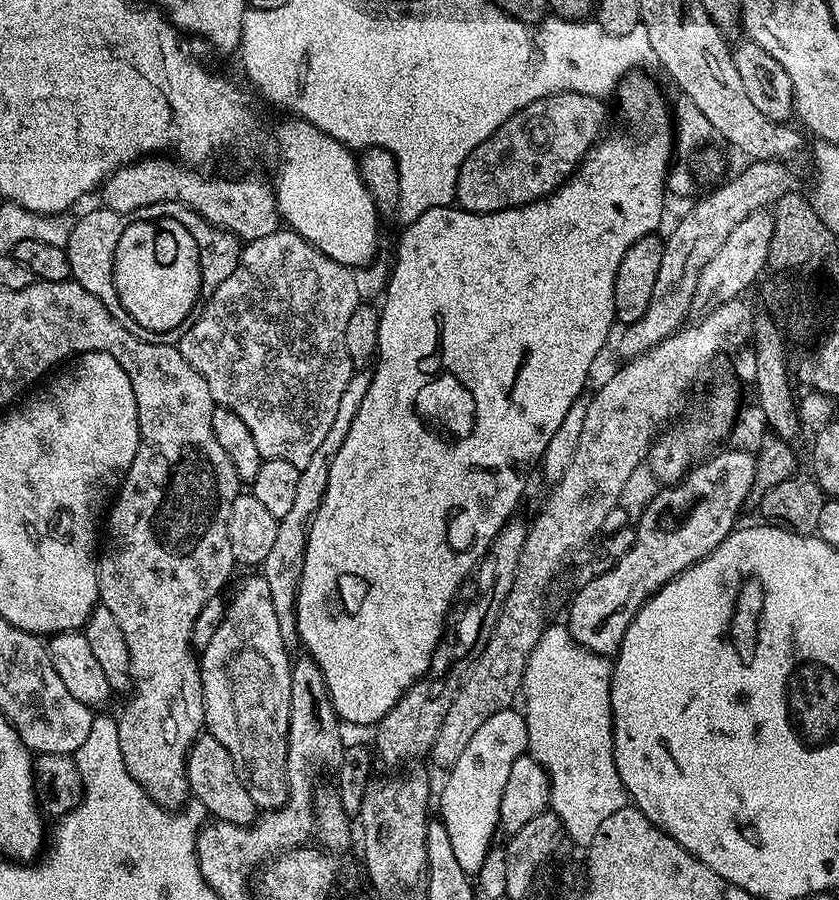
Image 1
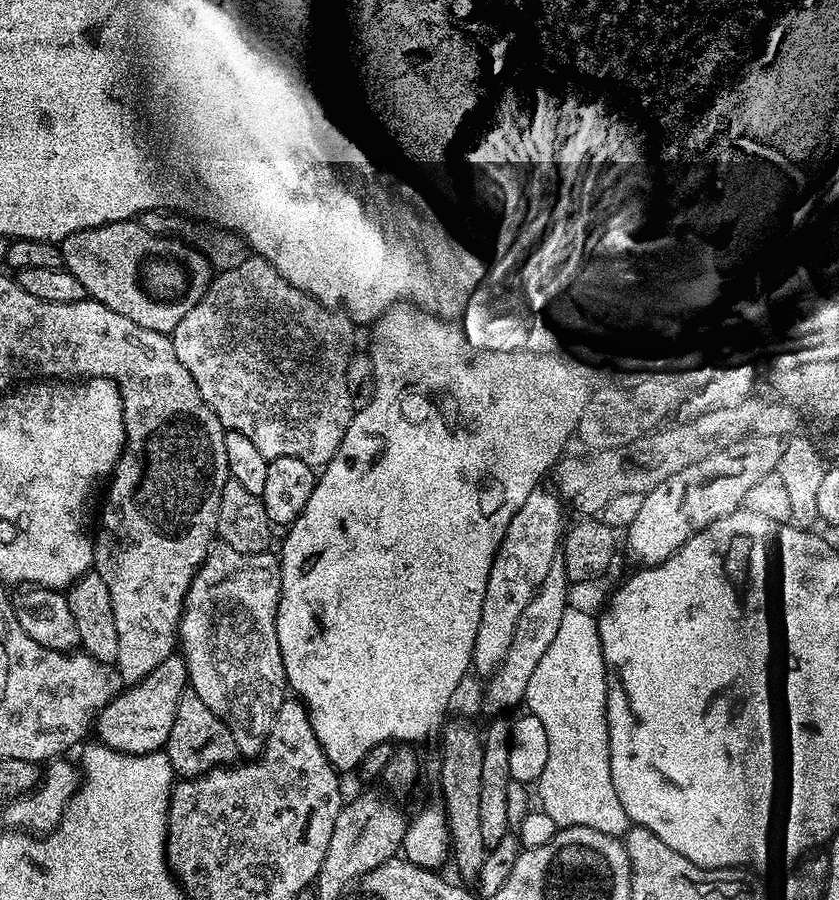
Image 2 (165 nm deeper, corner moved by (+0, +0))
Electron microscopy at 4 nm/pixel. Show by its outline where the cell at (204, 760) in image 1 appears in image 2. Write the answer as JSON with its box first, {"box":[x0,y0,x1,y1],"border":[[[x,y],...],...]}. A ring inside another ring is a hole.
{"box":[166,690,238,778],"border":[[[191,690],[182,694],[166,751],[173,773],[180,778],[201,776],[215,768],[231,766],[238,760],[234,734],[230,734],[226,722],[222,722],[222,718],[218,718],[218,714],[214,714],[214,710],[210,710],[210,706]]]}

